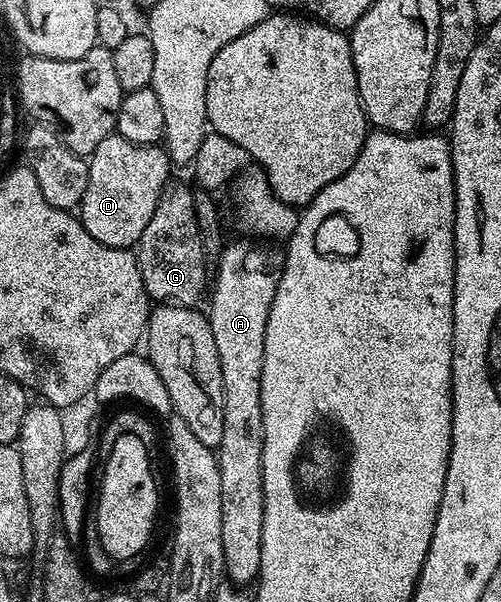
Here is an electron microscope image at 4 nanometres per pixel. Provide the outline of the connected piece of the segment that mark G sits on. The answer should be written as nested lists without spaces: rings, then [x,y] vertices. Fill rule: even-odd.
[[[167,185],[163,190],[156,212],[152,212],[152,220],[148,220],[148,228],[144,228],[140,236],[136,247],[138,271],[147,294],[155,303],[197,307],[208,290],[208,255],[202,247],[200,228],[196,224],[194,190],[174,185]]]

